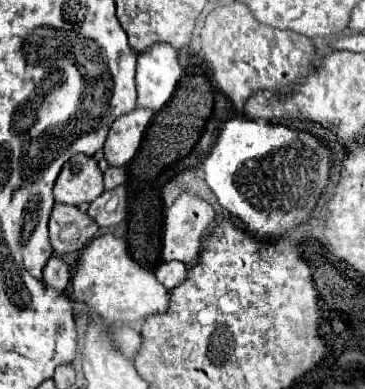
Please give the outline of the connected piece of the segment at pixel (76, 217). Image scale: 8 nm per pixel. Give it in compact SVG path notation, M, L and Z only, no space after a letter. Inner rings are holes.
M54 205L50 215L50 243L56 253L80 251L96 235L98 225L74 205Z

